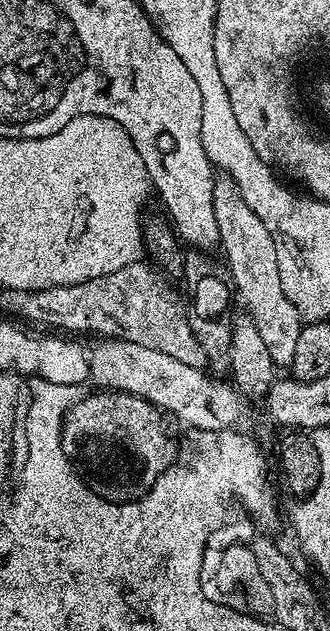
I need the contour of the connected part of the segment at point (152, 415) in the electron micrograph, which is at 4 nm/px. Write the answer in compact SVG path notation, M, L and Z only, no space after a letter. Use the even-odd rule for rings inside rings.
M101 389L100 394L88 394L71 403L64 411L64 420L60 428L60 442L64 445L64 453L69 459L78 461L78 473L89 486L95 490L99 498L108 502L131 502L145 494L177 461L176 442L164 431L165 419L161 411L144 398L133 394L125 394L123 390Z

